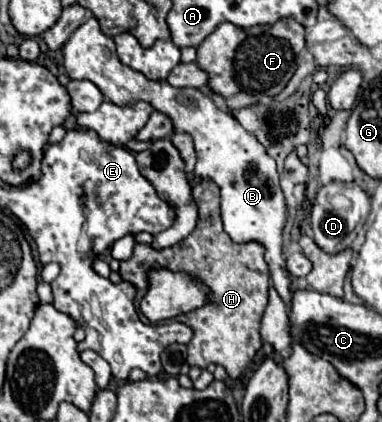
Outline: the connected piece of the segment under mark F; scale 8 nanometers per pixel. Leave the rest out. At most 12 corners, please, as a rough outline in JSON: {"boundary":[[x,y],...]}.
{"boundary":[[289,20],[221,24],[197,48],[231,110],[283,92],[305,48]]}

